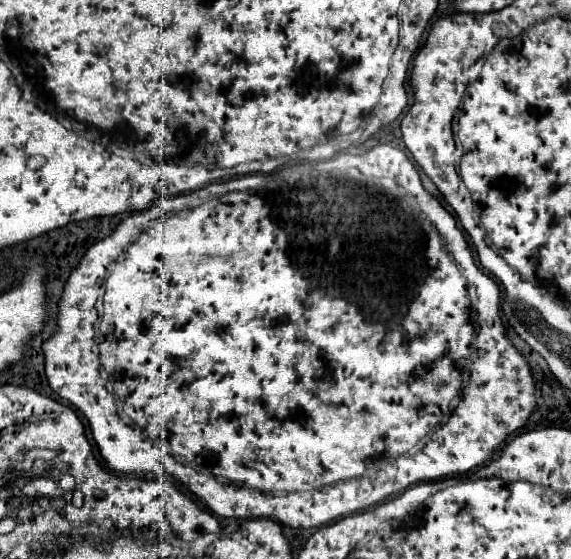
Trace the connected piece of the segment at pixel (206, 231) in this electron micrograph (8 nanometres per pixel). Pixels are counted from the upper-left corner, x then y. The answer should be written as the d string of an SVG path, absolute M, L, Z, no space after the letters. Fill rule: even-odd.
M377 145L377 147L373 147L373 148L372 148L372 149L371 149L371 150L369 150L369 151L368 151L368 152L366 152L366 153L363 153L363 154L360 154L360 155L351 155L351 154L348 154L348 153L346 153L346 151L347 151L347 150L346 150L346 149L345 149L345 150L343 150L343 151L340 151L340 152L339 152L339 153L337 153L337 155L334 155L334 156L333 156L333 158L331 158L331 159L327 159L327 161L318 161L318 162L315 162L315 163L302 163L302 162L297 162L297 163L301 163L301 165L290 165L290 164L287 164L287 165L289 165L289 167L283 167L283 169L281 169L281 171L277 171L277 173L273 173L273 175L245 175L245 176L241 176L241 177L240 177L240 178L233 178L233 179L231 179L231 180L229 180L229 181L226 181L226 182L220 182L220 183L214 183L214 184L210 184L210 185L208 185L208 186L206 186L206 187L204 187L204 188L202 188L202 189L199 189L199 190L196 190L196 191L192 191L192 192L190 192L190 194L189 194L189 193L181 193L181 194L184 194L184 195L179 195L179 196L177 196L177 197L170 197L170 196L168 196L168 197L159 197L159 198L158 198L158 199L157 199L157 201L155 201L155 202L154 202L154 203L153 203L153 207L151 207L151 209L149 209L149 211L145 211L145 213L135 213L135 215L131 215L131 217L135 217L135 221L133 221L133 219L131 219L131 217L127 217L127 219L125 219L125 223L123 223L123 221L121 221L121 225L119 225L119 227L117 227L117 229L115 229L115 231L113 231L113 235L111 235L111 237L107 237L107 239L103 239L103 241L99 241L99 243L95 243L95 245L93 245L93 247L89 247L89 249L87 249L87 253L85 253L85 255L83 255L83 259L81 259L81 263L79 263L79 267L77 267L77 269L75 269L75 271L73 271L73 273L71 273L71 277L69 277L69 279L67 279L67 285L65 285L65 291L63 291L63 297L61 297L61 301L59 301L59 329L57 329L57 333L55 333L55 335L53 335L53 337L51 337L51 339L47 339L47 341L45 341L45 343L43 343L43 351L45 351L45 375L47 375L47 381L49 381L49 385L51 385L51 389L53 389L53 391L55 391L55 393L57 393L57 395L59 395L59 397L61 397L61 399L63 399L63 401L67 401L67 403L71 403L71 405L73 405L73 407L75 407L75 409L79 409L79 411L81 411L81 413L83 413L83 415L85 415L85 417L87 417L87 421L89 421L89 427L91 427L91 433L93 433L93 439L95 439L95 443L97 443L97 445L99 445L99 453L101 453L101 451L103 451L103 459L105 459L105 461L107 461L107 465L109 465L109 469L111 469L111 471L115 471L115 473L121 473L121 475L135 475L135 477L143 477L143 475L149 475L149 474L151 474L151 475L153 475L153 476L154 476L154 477L155 477L155 478L158 478L158 479L161 479L161 480L170 480L170 479L173 479L173 481L177 481L177 483L181 483L181 485L185 485L185 487L187 487L187 489L189 489L189 491L191 491L191 493L193 493L193 495L195 495L195 497L197 497L197 499L199 499L199 501L201 501L201 503L203 503L203 505L205 505L205 507L207 507L207 509L209 509L209 511L211 511L211 513L215 513L215 515L217 515L217 517L235 517L235 519L255 519L255 517L267 517L267 519L273 519L273 517L275 517L275 519L277 519L277 521L279 521L279 523L283 523L283 525L289 525L289 527L321 527L321 525L329 525L329 523L331 523L331 521L335 521L335 519L339 519L339 517L345 517L345 515L351 515L351 513L355 513L355 511L361 511L361 509L367 509L367 507L371 507L371 505L375 505L375 503L381 503L381 501L383 501L383 499L385 499L385 497L389 497L389 495L395 495L395 493L401 493L401 491L405 491L405 489L407 489L407 487L409 487L409 485L413 485L413 483L419 483L419 481L424 481L424 482L429 482L429 481L433 481L433 479L439 479L439 477L449 477L449 475L459 475L459 473L467 473L467 471L469 471L469 470L470 470L470 469L473 469L473 468L474 468L474 467L479 467L479 465L483 465L483 463L487 463L487 461L489 461L489 459L491 459L491 455L493 455L493 453L495 453L495 449L497 449L497 447L499 447L499 445L501 445L501 443L503 443L503 441L505 441L505 439L507 439L507 435L509 435L509 433L513 433L513 431L515 431L515 429L519 429L519 427L523 427L523 426L524 426L524 425L525 425L525 424L526 424L526 422L527 422L527 419L528 419L528 418L529 418L529 416L530 416L530 415L531 415L531 413L532 413L532 411L533 411L533 407L535 407L535 397L533 397L533 391L535 391L535 385L533 385L533 377L531 377L531 369L529 369L529 363L527 363L527 361L525 361L525 359L523 359L523 355L521 355L521 353L519 353L519 351L517 351L517 349L515 349L515 347L513 347L513 345L511 345L511 343L509 343L509 339L507 339L507 337L505 337L505 327L503 327L503 321L501 321L501 315L499 315L499 307L497 307L497 305L499 305L499 295L501 295L501 291L499 291L499 285L497 285L497 283L495 283L495 281L493 281L493 279L491 279L491 277L488 277L488 276L487 276L487 275L485 275L485 274L484 274L484 273L483 273L483 271L482 271L482 270L481 270L481 269L480 269L480 268L479 268L479 266L477 266L477 265L475 265L475 263L473 263L473 257L471 257L471 251L469 251L469 247L467 247L467 243L465 243L465 237L463 237L463 233L461 233L461 231L459 231L459 229L457 229L457 227L455 227L455 219L453 219L453 217L451 217L451 215L449 215L449 213L447 213L447 211L445 211L445 209L443 209L443 207L441 207L441 205L439 205L439 201L437 201L437 199L435 199L435 197L431 197L431 195L429 195L429 193L427 193L427 191L425 191L425 189L423 189L423 185L421 185L421 179L419 179L419 173L417 173L417 169L415 169L415 167L413 167L413 165L411 165L411 161L409 161L409 159L407 159L407 155L405 155L405 153L403 153L403 151L399 151L399 149L395 149L395 147L389 147L389 145ZM405 189L407 189L407 191L409 191L409 193L411 193L411 195L413 195L413 197L415 197L415 199L417 199L417 205L419 205L419 207L421 207L421 211L423 211L423 213L425 213L425 215L427 215L427 217L429 217L429 221L433 221L433 223L429 223L429 221L427 221L427 217L425 217L425 215L423 215L423 213L421 213L421 211L419 211L419 209L417 209L417 207L415 207L415 201L413 201L413 199L411 199L411 197L409 197L409 195L407 195L407 193L405 193ZM103 309L105 309L105 317L115 317L115 331L111 331L111 333L107 333L107 335L105 335L105 341L103 341L103 351L105 351L105 353L107 353L107 355L113 355L113 357L115 357L115 359L105 359L105 361L109 361L109 363L107 363L107 365L105 365L105 369L107 369L107 371L109 371L109 379L111 379L111 381L113 381L113 389L115 389L115 395L117 395L117 397L119 397L119 401L121 401L121 405L123 405L123 413L121 413L121 415L119 415L119 407L117 407L117 399L115 399L115 397L113 397L113 395L111 395L111 393L109 393L109 391L107 391L107 389L105 389L105 383L103 383L103 379L101 379L101 375L99 375L99 367L101 367L101 363L99 363L99 355L97 355L97 353L95 353L95 351L93 351L93 345L95 345L95 340L96 340L96 345L99 345L99 325L101 325L101 319L103 319ZM409 331L413 331L413 387L411 387L411 369L409 369L409 367L407 367L407 365L409 365L409 355L411 355L411 341L409 341L409 335L411 335L411 333L409 333ZM466 376L469 376L469 384L468 384L468 385L467 385L467 387L465 387L465 393L463 393L463 395L461 395L461 393L462 393L462 390L463 390L463 388L464 388L464 386L465 386L465 384L464 384L464 381L465 381L465 380L466 380ZM460 395L461 395L461 401L459 401L459 405L457 405L457 407L455 407L455 411L453 411L453 413L451 413L451 401L453 401L453 399L457 399L457 397L460 397ZM341 459L343 459L343 461L345 461L345 465L343 465L343 467L345 467L345 469L341 469L341 471L339 471L339 467L341 467L341 465L339 465L339 461L341 461Z

